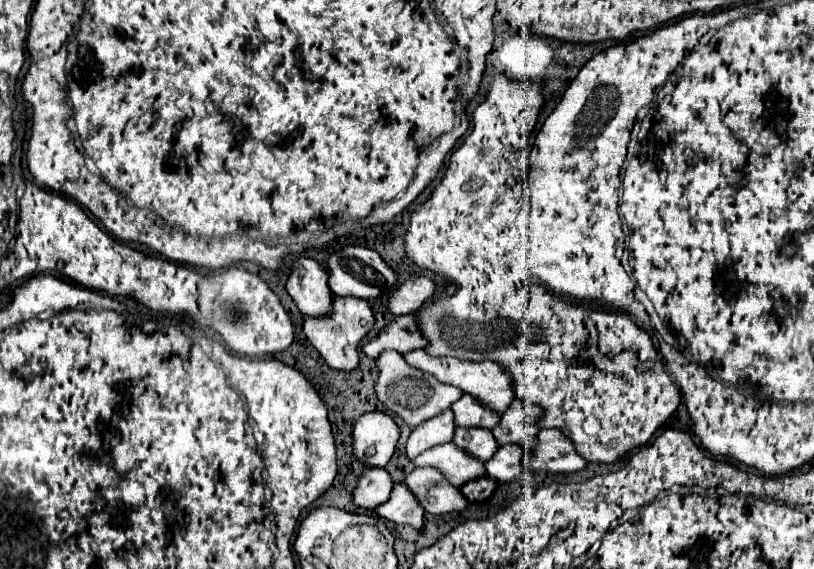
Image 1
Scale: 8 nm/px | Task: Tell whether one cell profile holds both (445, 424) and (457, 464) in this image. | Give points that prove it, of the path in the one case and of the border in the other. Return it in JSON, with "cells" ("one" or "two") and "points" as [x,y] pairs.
{"cells":"two","points":[[412,459],[415,459],[417,456],[420,456],[423,452],[426,452],[428,449],[435,448],[435,446],[440,446],[441,444],[452,442]]}

